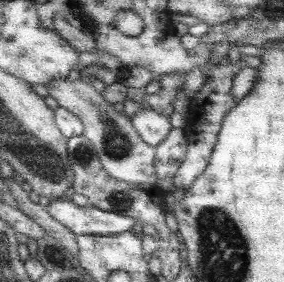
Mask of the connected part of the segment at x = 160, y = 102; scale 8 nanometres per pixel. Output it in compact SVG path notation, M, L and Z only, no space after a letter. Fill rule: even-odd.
M168 73L160 81L160 91L156 95L146 95L140 103L142 109L152 109L158 111L166 117L174 113L174 103L178 99L178 93L184 91L186 85L186 73ZM148 105L148 107L146 107Z

